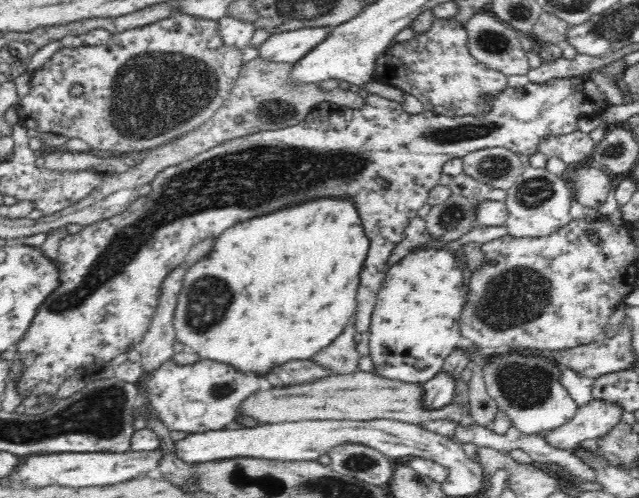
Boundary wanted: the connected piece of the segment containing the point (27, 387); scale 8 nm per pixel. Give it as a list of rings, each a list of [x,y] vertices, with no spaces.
[[[589,75],[573,76],[568,78],[553,78],[546,82],[536,84],[528,83],[524,88],[506,88],[502,91],[502,94],[498,94],[496,98],[492,98],[492,112],[488,112],[486,116],[464,116],[464,118],[451,118],[451,116],[436,115],[432,112],[425,111],[419,118],[417,116],[410,116],[404,112],[403,106],[390,100],[388,98],[382,98],[378,94],[369,95],[366,99],[366,106],[362,108],[358,107],[344,107],[336,105],[332,102],[324,102],[314,106],[311,112],[306,116],[306,120],[292,126],[290,128],[282,128],[282,130],[263,130],[251,135],[246,135],[240,138],[229,140],[228,142],[222,143],[212,150],[208,150],[202,154],[198,154],[195,158],[188,160],[182,164],[176,166],[169,166],[164,170],[161,170],[151,182],[151,191],[144,197],[138,197],[129,203],[128,208],[124,212],[120,212],[113,218],[105,219],[104,221],[96,222],[95,224],[84,227],[83,230],[76,234],[68,234],[64,238],[60,239],[58,244],[58,255],[56,260],[56,267],[58,267],[58,281],[60,286],[50,293],[42,305],[39,306],[38,312],[30,325],[30,328],[25,332],[25,335],[17,342],[16,349],[17,355],[22,357],[23,375],[18,382],[18,390],[24,397],[35,395],[35,394],[49,394],[51,396],[58,392],[58,388],[64,380],[70,378],[70,376],[78,377],[89,377],[96,374],[98,371],[107,364],[113,361],[119,354],[124,354],[129,351],[128,346],[130,344],[138,344],[144,334],[148,332],[150,328],[150,322],[152,316],[156,312],[156,306],[158,306],[158,298],[160,298],[160,290],[163,280],[174,270],[176,267],[183,265],[182,258],[186,256],[188,251],[194,244],[206,240],[206,238],[217,239],[224,230],[232,228],[234,224],[242,222],[242,220],[248,220],[248,218],[254,218],[254,216],[262,216],[262,214],[268,214],[268,212],[274,212],[278,208],[284,208],[284,206],[292,206],[292,204],[300,204],[300,202],[306,202],[306,200],[314,200],[314,198],[322,198],[322,196],[353,196],[355,200],[356,208],[359,212],[359,217],[362,219],[362,227],[366,231],[366,236],[370,241],[370,250],[368,251],[368,258],[364,262],[364,268],[362,268],[362,274],[360,274],[360,288],[358,288],[358,312],[356,312],[356,322],[354,322],[354,329],[356,329],[358,337],[365,337],[369,331],[370,323],[372,322],[372,313],[377,303],[378,293],[382,283],[386,278],[386,271],[391,267],[389,264],[392,251],[396,248],[399,242],[404,240],[406,228],[410,225],[410,222],[416,218],[418,210],[427,204],[427,198],[429,197],[430,190],[435,186],[438,186],[438,180],[442,176],[442,168],[446,162],[453,160],[454,158],[464,159],[470,152],[478,152],[478,150],[490,149],[490,148],[502,148],[514,152],[516,155],[526,155],[532,157],[537,153],[540,153],[540,143],[545,141],[548,137],[566,135],[574,131],[580,131],[579,119],[584,117],[598,117],[608,107],[608,99],[604,92],[598,89],[596,83],[590,79]]]

